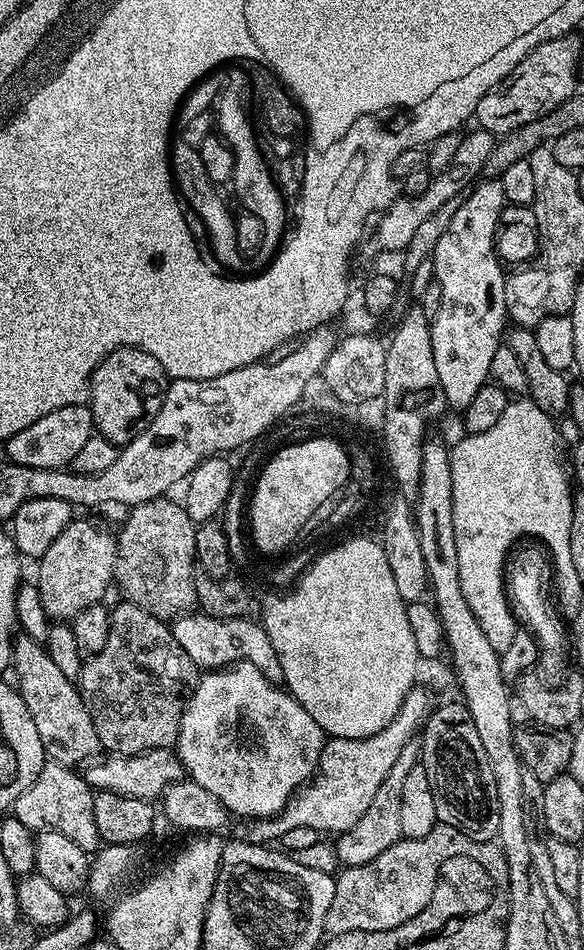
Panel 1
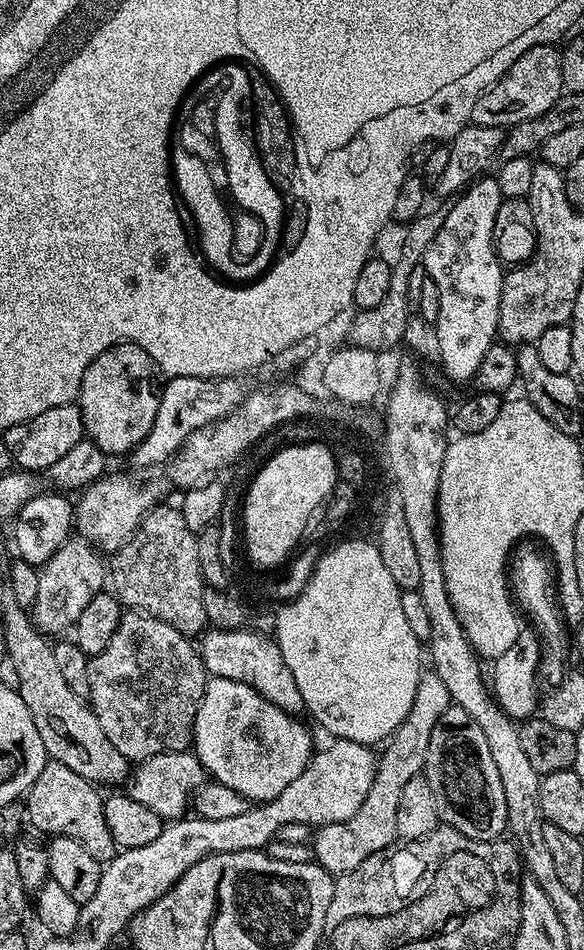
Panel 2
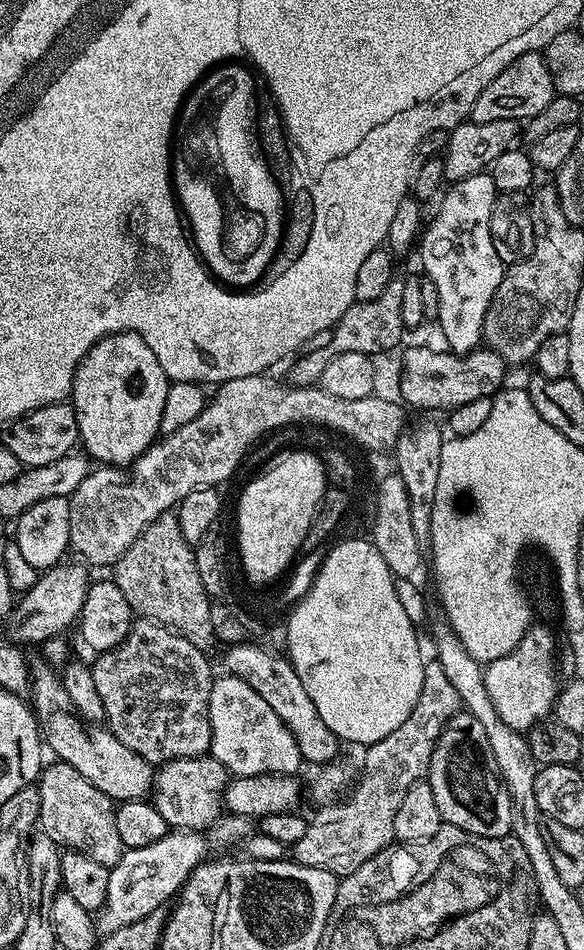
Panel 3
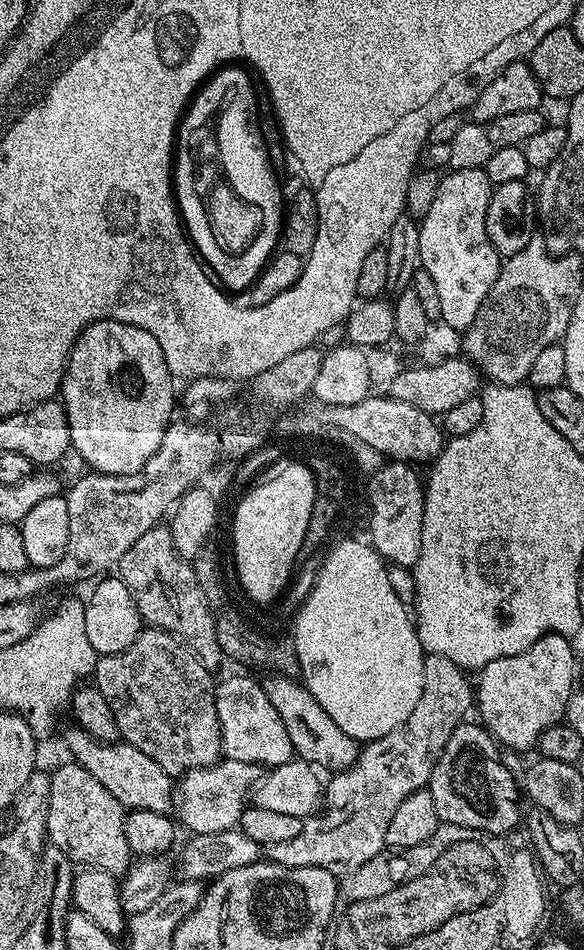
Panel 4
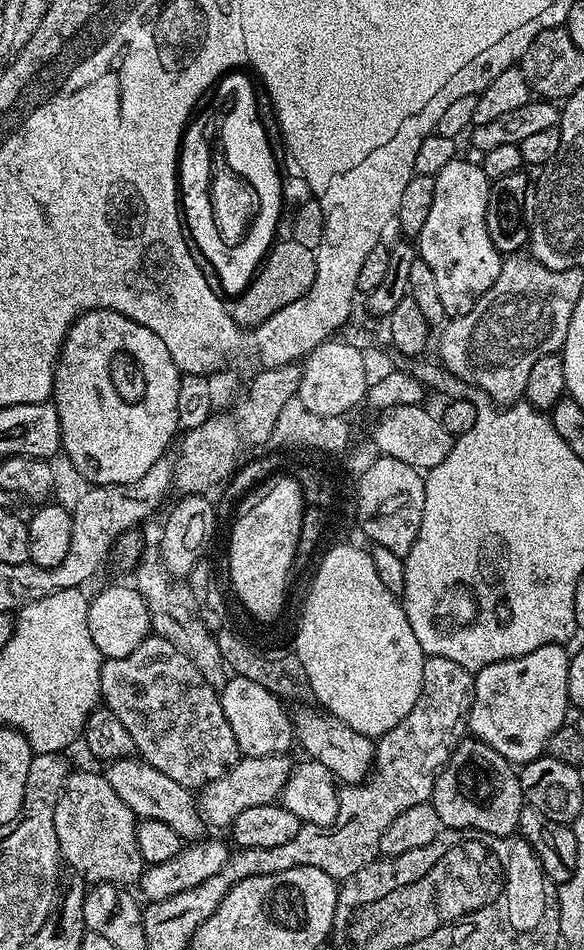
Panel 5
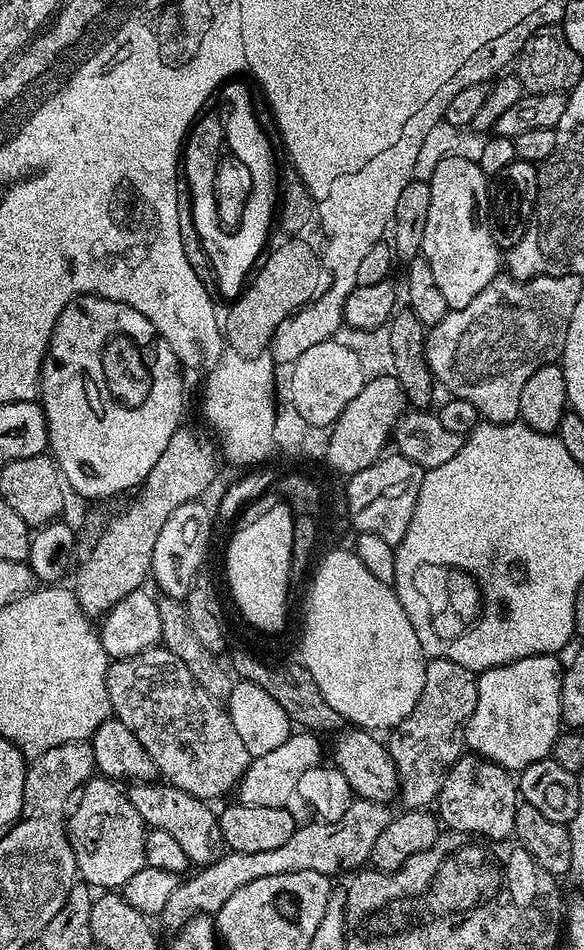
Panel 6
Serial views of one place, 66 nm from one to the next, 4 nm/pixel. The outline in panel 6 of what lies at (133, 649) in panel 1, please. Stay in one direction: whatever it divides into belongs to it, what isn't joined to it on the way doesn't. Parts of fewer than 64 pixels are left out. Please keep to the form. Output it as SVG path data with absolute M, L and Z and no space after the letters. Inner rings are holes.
M157 646L130 658L112 660L108 666L106 690L110 694L112 716L120 720L122 726L126 726L126 730L142 742L142 746L146 746L146 754L154 758L157 773L167 783L209 802L216 802L219 796L226 795L231 788L233 791L239 785L254 757L246 750L238 730L234 730L227 707L221 701L210 698L210 694L198 686L198 678L190 674L190 666L186 666L182 658L170 654L168 648Z

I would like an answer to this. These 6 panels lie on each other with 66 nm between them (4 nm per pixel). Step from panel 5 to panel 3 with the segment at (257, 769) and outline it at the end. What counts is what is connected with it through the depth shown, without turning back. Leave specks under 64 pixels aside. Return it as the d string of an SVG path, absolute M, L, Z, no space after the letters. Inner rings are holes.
M211 754L178 758L159 765L154 772L154 803L172 830L207 830L222 815L222 797L230 773Z

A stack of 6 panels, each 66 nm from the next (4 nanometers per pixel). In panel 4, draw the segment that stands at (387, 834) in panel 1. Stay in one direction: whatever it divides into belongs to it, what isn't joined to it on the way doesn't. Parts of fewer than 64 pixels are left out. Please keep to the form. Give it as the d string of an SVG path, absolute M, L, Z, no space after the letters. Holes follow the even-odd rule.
M427 653L424 658L424 677L422 678L422 698L418 698L418 706L410 713L410 718L402 722L402 726L394 726L390 734L377 740L369 740L361 747L360 757L352 767L344 772L335 773L332 781L326 784L326 803L322 811L304 820L302 830L298 830L298 838L290 838L290 842L269 844L266 856L271 863L281 864L287 868L321 868L332 876L343 878L358 870L358 866L366 866L370 858L385 851L386 830L390 827L390 818L394 818L394 810L399 804L406 802L410 794L427 789L428 780L436 765L436 759L442 754L450 734L460 724L465 723L468 711L474 708L474 684L468 681L465 669L460 668L450 658L442 658L442 654Z

